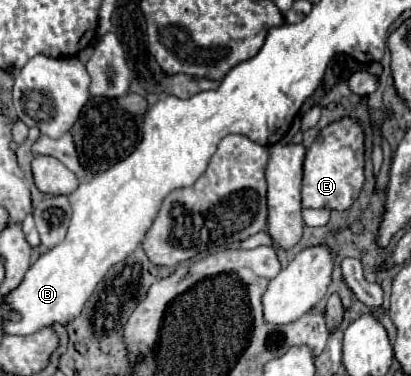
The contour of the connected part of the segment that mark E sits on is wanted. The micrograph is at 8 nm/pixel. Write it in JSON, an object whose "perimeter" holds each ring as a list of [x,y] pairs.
{"perimeter":[[[345,116],[327,124],[305,154],[303,208],[347,210],[359,198],[365,184],[365,132],[357,118]]]}

